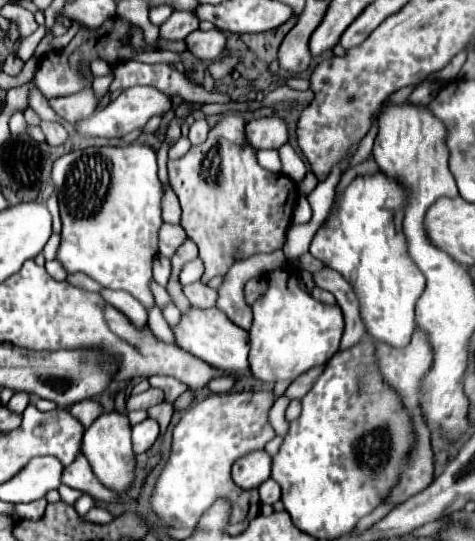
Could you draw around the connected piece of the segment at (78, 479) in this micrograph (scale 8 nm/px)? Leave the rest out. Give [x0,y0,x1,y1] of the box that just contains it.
[62,451,122,503]

